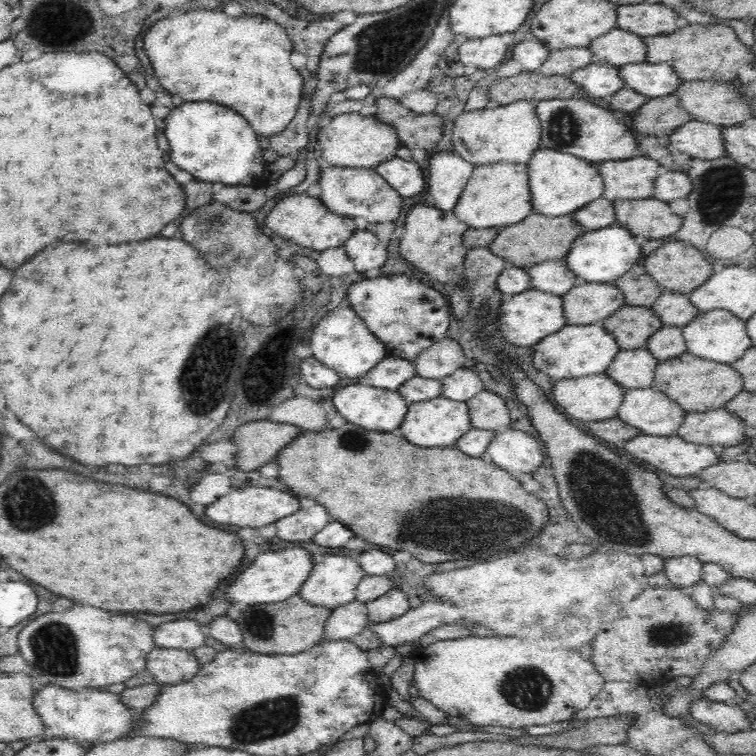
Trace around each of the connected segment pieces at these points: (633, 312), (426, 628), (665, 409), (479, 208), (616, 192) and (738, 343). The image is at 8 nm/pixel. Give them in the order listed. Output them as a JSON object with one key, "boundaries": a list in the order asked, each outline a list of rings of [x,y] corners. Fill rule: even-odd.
{"boundaries":[[[[624,305],[602,322],[621,350],[646,347],[646,339],[663,326],[648,307]]],[[[436,600],[408,609],[402,616],[382,622],[367,620],[365,628],[381,638],[383,645],[408,645],[440,625],[452,624],[466,616],[464,611]]],[[[652,387],[624,389],[616,417],[652,436],[676,435],[684,422],[685,410]]],[[[500,162],[475,166],[472,178],[466,183],[452,211],[470,229],[501,228],[516,224],[532,212],[528,182],[528,167],[524,164]]],[[[644,157],[605,160],[596,163],[604,181],[606,200],[641,199],[653,196],[653,184],[659,163]]],[[[723,309],[700,312],[694,320],[690,320],[681,330],[687,353],[716,363],[730,365],[744,356],[744,352],[753,346],[751,338],[746,333],[746,322]]]]}

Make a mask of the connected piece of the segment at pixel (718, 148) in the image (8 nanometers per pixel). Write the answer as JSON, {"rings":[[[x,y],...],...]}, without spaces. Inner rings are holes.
{"rings":[[[688,121],[668,135],[670,147],[688,154],[692,159],[714,160],[724,157],[722,127],[706,122]]]}

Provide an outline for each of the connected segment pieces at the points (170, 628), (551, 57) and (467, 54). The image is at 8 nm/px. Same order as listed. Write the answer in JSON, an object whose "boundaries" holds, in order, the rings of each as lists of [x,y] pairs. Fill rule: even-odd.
{"boundaries":[[[[182,618],[174,622],[160,624],[154,632],[154,639],[158,647],[181,648],[193,651],[206,645],[208,636],[202,630],[203,620]]],[[[588,47],[551,50],[541,67],[536,71],[544,76],[563,75],[568,77],[577,68],[584,68],[593,63],[593,56]]],[[[492,35],[486,38],[467,39],[459,46],[458,56],[462,64],[472,64],[476,68],[494,69],[502,60],[510,59],[506,56],[508,45],[499,35]]]]}

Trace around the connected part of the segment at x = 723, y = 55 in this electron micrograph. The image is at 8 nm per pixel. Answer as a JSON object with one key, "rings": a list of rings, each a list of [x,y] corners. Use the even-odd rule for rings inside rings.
{"rings":[[[682,23],[678,29],[670,34],[641,37],[641,39],[646,47],[645,60],[652,64],[670,64],[683,81],[730,82],[737,76],[741,64],[753,64],[755,61],[755,56],[751,50],[736,38],[734,29],[726,26]]]}

